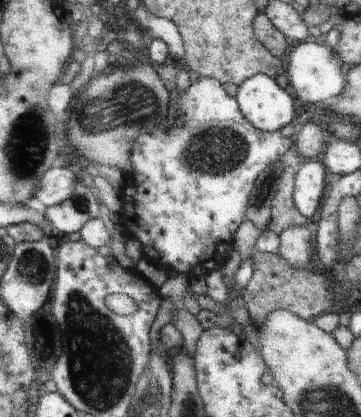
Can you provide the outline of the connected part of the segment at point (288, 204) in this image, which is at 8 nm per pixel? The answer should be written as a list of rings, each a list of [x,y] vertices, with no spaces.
[[[287,166],[284,169],[280,176],[278,191],[274,195],[274,200],[270,202],[270,221],[265,230],[272,230],[278,236],[292,227],[300,225],[306,228],[313,227],[311,220],[302,216],[294,204],[296,173],[296,167]]]

